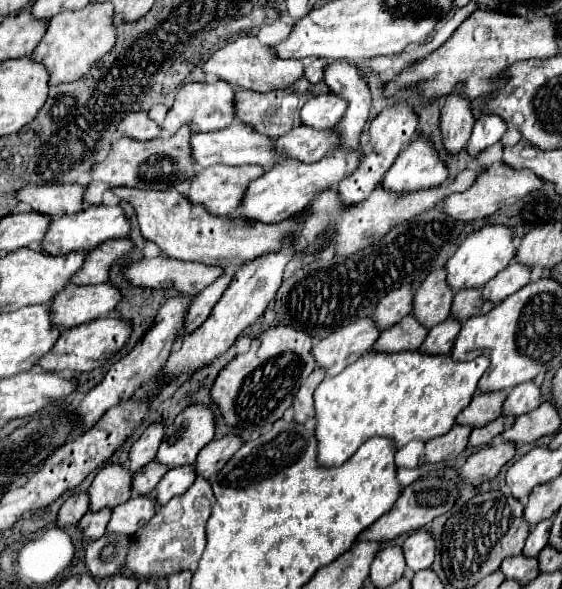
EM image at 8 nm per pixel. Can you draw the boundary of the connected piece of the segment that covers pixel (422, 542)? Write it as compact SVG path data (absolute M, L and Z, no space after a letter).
M427 529L415 531L407 537L407 541L403 543L403 555L405 555L405 563L411 571L423 571L429 569L435 557L435 541L429 535Z

